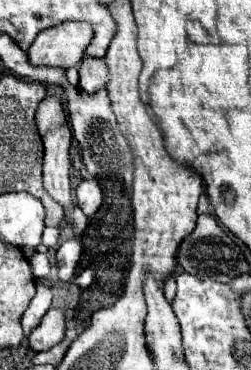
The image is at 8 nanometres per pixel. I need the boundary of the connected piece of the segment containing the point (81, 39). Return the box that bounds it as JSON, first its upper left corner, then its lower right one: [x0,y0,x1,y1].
[27,22,93,66]

